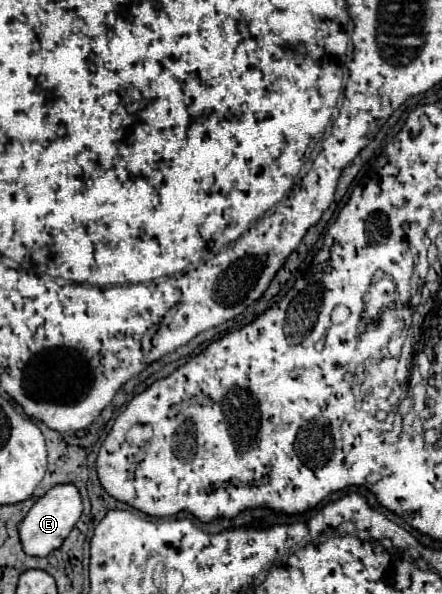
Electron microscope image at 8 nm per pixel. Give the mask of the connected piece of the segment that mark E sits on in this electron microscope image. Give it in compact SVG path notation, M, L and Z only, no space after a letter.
M73 484L53 486L45 496L41 496L31 506L31 510L27 512L27 516L23 518L19 526L19 540L21 540L25 554L39 556L39 558L49 556L53 550L57 550L63 544L63 540L69 536L71 528L75 526L81 514L83 514L83 504L81 504L81 496L77 488Z

